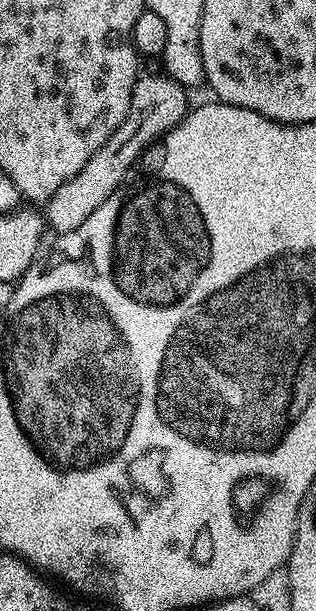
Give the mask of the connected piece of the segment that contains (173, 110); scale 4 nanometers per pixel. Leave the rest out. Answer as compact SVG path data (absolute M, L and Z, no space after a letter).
M165 73L142 74L133 90L131 109L127 109L123 125L119 125L103 149L99 149L95 157L91 157L91 161L87 161L87 165L83 165L83 169L71 177L71 181L63 181L63 185L51 193L49 202L44 204L43 214L48 230L57 231L58 236L63 236L79 229L79 225L83 225L83 221L87 221L87 217L91 217L91 213L95 213L95 209L99 209L99 205L103 205L103 201L107 201L115 189L119 189L139 156L162 135L166 135L179 120L185 118L191 107L185 95L188 95L186 88Z

